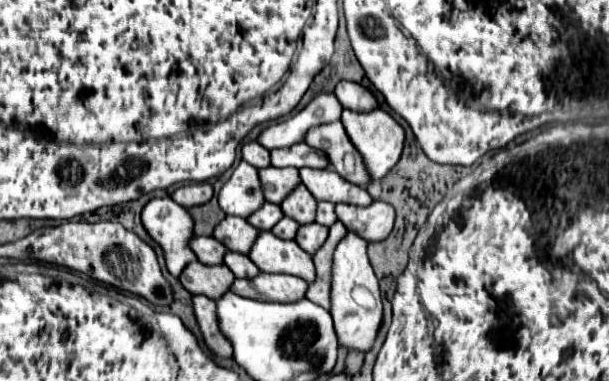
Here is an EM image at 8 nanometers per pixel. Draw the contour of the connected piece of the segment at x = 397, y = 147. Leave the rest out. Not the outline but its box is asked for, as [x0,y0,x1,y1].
[341,109,405,179]

